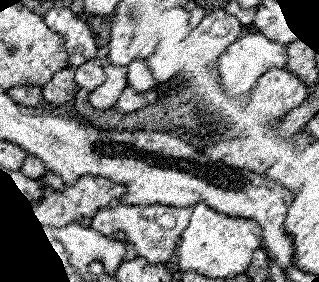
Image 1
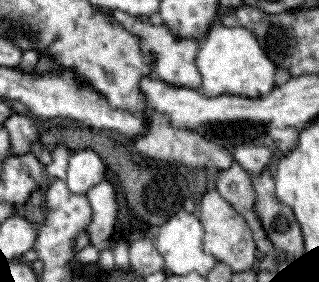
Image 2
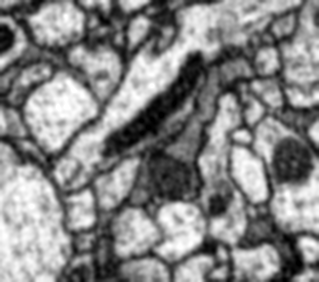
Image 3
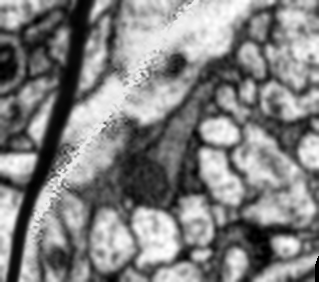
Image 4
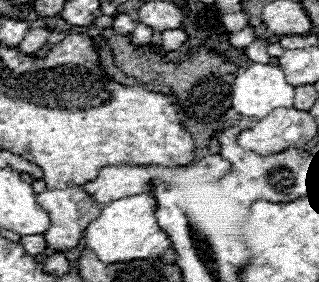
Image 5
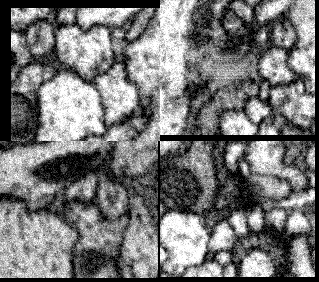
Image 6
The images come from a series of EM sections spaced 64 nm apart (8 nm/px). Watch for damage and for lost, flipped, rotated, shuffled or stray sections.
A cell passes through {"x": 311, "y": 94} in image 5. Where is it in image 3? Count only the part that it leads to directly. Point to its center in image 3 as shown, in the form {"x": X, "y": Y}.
{"x": 150, "y": 271}

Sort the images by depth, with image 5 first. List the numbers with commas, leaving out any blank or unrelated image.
5, 6, 2, 4, 1, 3

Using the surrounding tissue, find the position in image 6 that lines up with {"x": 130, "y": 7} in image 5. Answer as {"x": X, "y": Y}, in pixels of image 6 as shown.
{"x": 277, "y": 119}

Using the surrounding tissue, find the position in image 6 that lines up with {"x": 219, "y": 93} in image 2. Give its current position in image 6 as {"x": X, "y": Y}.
{"x": 93, "y": 131}

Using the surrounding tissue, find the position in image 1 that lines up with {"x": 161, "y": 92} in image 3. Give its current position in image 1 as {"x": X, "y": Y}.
{"x": 144, "y": 168}

